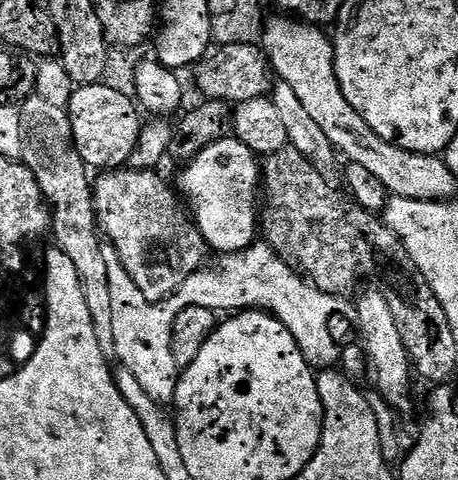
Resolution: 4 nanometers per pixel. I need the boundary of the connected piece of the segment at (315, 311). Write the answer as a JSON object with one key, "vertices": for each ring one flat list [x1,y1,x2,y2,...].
{"vertices":[[266,242,254,243,241,252,221,255,217,259,220,261,217,262,216,268,211,268,211,266,199,268,194,274,190,274,190,278,186,278,186,282,182,282,182,286,174,295,159,302,148,300,146,294,142,294,142,290,138,290,138,286,134,286,130,274,126,274,126,270,122,266,120,256,115,248,105,247,104,257,106,258,106,271,110,277,115,359,120,360,119,363,130,370,130,374,134,374,134,378,138,378,142,390,146,390,146,394,150,394,150,398,154,398,162,405,171,405,176,398,176,387,180,381,182,369,176,365,174,360,172,331,176,315,182,310,186,310,186,306,206,306,211,312,217,314,235,314,241,310,268,312,274,318,278,318,282,322,282,326,286,326,290,330,290,334,294,334,294,342,298,342,298,350,302,350,306,362,313,370,332,370,339,365,336,363,340,360,342,348,335,344,333,336,330,334,330,316,335,312,347,313,350,308,349,301,318,290,312,285,311,280,297,272,291,264,287,264]]}

